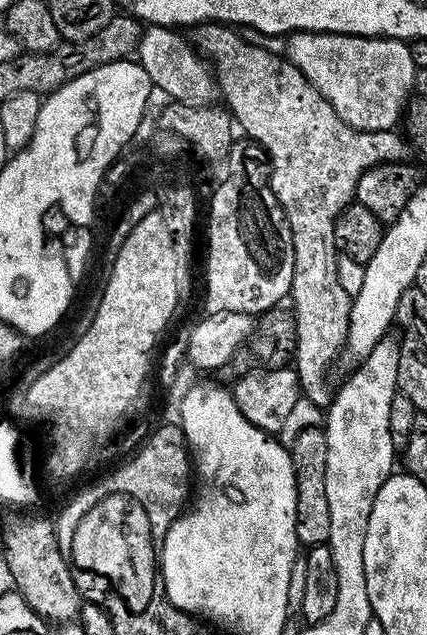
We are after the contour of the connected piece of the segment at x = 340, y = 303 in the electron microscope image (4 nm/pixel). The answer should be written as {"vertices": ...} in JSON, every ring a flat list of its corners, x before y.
{"vertices":[[198,23,192,28,191,42,198,53,211,64,223,99,225,95,224,106,232,115,234,124,240,130,242,127,249,134,246,136,269,155,269,184,291,229,291,245,295,253,291,310,297,344,291,363,299,377,302,396,315,406,325,409,335,394,334,388,329,388,329,379,325,374,345,351,353,304,351,296,337,280,339,252,335,245,335,221,343,208,354,202,357,182,359,177,363,177,363,173,367,173,367,169,378,167,380,163,408,160,411,147,400,134,396,135,396,130,365,132,345,124,336,115,332,105,312,87,311,81,284,54,263,49,236,33,241,34,224,23]]}

